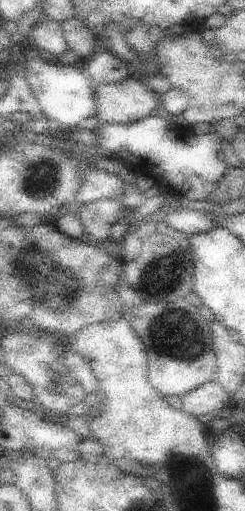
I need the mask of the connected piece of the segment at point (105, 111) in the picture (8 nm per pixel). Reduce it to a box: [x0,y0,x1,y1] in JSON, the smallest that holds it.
[94,73,162,123]

